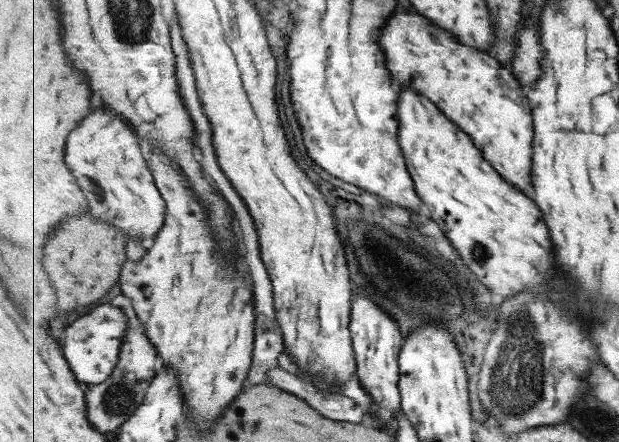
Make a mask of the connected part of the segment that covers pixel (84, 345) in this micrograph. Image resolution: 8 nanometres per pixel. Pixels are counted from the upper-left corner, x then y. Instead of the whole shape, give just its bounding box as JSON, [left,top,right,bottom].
[59,303,131,386]

